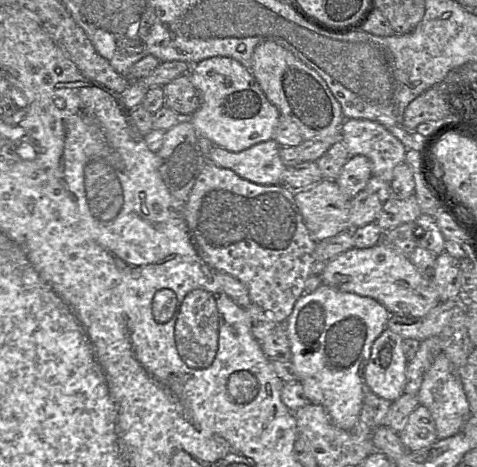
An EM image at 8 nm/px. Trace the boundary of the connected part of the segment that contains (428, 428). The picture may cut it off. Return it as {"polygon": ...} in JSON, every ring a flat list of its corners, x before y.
{"polygon":[[423,405,416,407,399,436,407,451,417,451,436,442,438,437,435,422,429,410]]}

